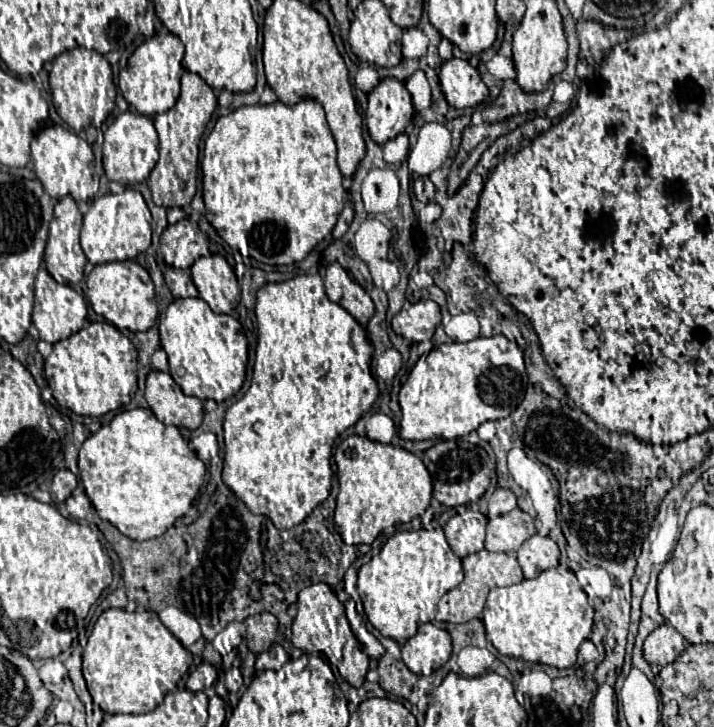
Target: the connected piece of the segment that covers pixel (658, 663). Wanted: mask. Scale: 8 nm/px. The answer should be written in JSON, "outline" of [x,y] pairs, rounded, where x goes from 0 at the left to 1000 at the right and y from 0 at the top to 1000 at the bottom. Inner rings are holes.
{"outline":[[[936,857],[913,868],[902,882],[902,906],[910,917],[924,920],[941,909],[947,909],[961,893],[961,879]]]}

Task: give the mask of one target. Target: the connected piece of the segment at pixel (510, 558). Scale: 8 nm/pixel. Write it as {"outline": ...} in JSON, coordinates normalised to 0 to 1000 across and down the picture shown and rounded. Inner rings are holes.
{"outline":[[[675,755],[669,761],[661,761],[661,763],[650,766],[647,769],[647,783],[650,783],[650,799],[616,824],[613,840],[611,840],[611,854],[655,857],[658,851],[672,849],[686,810],[720,805],[720,802],[728,802],[734,796],[731,783],[723,772],[723,761],[686,761],[686,758]]]}

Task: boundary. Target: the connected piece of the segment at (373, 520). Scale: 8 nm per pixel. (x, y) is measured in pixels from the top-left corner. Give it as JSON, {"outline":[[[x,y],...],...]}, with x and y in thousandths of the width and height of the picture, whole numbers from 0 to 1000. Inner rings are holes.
{"outline":[[[490,598],[471,615],[468,634],[473,640],[473,664],[476,664],[468,722],[485,750],[521,747],[535,733],[535,728],[552,725],[555,719],[574,719],[580,711],[591,708],[597,703],[597,697],[602,695],[605,659],[599,653],[599,645],[583,626],[577,626],[574,620],[569,620],[563,615],[538,612],[538,609],[518,607],[515,601]]]}

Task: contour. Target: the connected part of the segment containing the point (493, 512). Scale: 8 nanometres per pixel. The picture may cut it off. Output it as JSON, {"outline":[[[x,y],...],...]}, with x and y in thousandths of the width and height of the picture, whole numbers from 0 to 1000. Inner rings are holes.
{"outline":[[[697,670],[683,689],[683,711],[692,714],[697,708],[709,708],[717,700],[723,700],[723,681],[714,673]]]}

